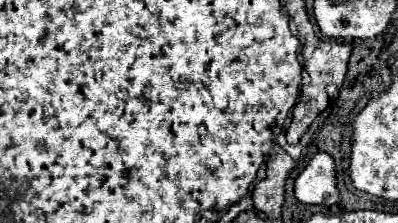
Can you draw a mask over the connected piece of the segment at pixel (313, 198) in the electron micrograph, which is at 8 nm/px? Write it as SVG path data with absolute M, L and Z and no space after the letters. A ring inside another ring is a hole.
M318 152L294 180L294 196L302 204L336 204L336 170L330 154Z

